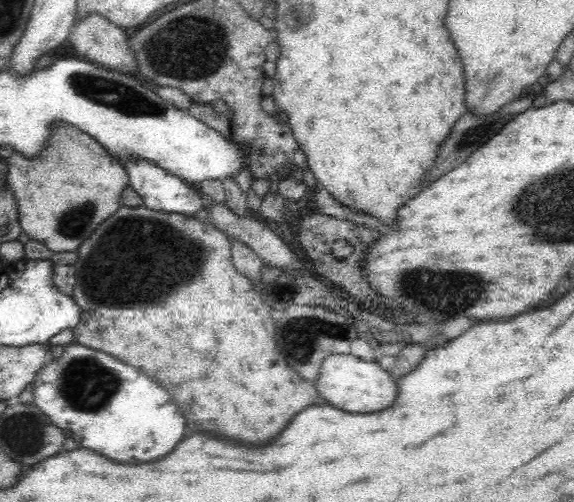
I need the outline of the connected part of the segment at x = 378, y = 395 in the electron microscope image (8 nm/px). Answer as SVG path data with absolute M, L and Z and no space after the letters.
M332 354L324 358L319 367L319 376L314 382L316 392L336 409L348 413L374 413L386 409L394 401L394 377L379 361L365 361L352 354Z

